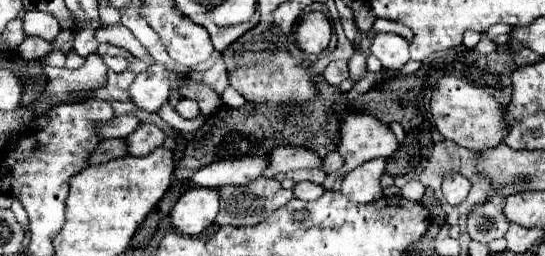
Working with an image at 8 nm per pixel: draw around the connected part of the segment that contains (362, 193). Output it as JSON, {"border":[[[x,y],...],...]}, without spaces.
{"border":[[[378,159],[378,161],[370,161],[352,169],[350,173],[344,175],[340,193],[356,203],[370,203],[370,201],[380,199],[384,195],[382,185],[380,185],[384,167],[386,167],[386,161]]]}

